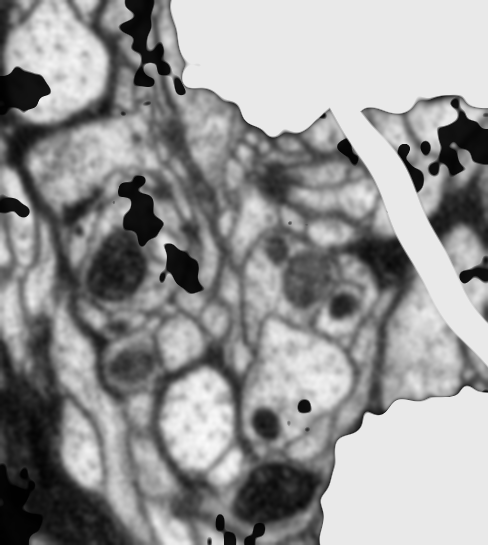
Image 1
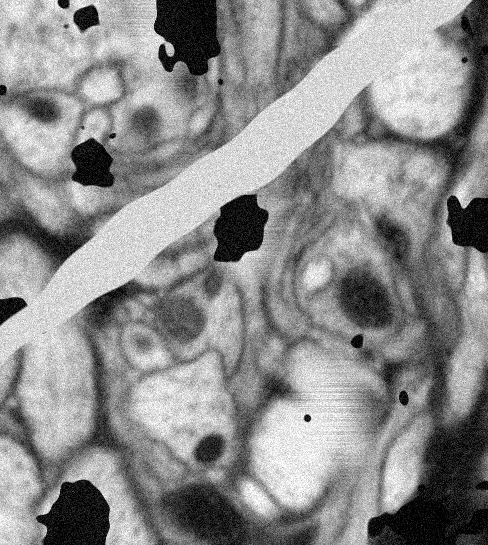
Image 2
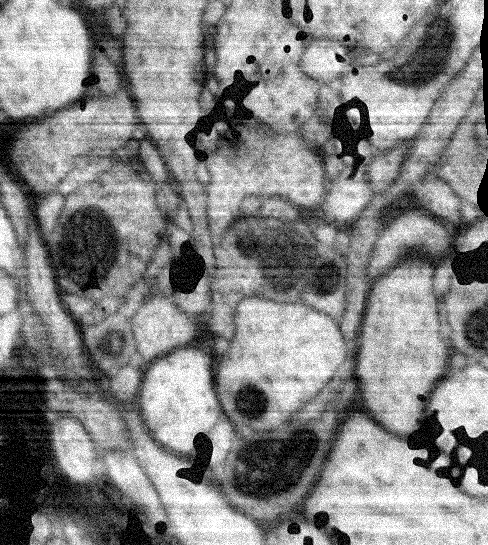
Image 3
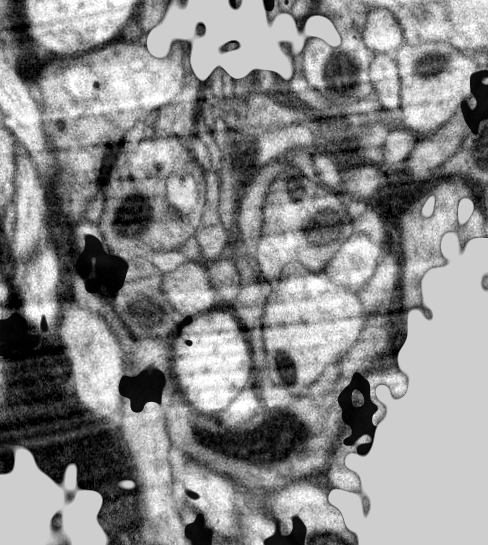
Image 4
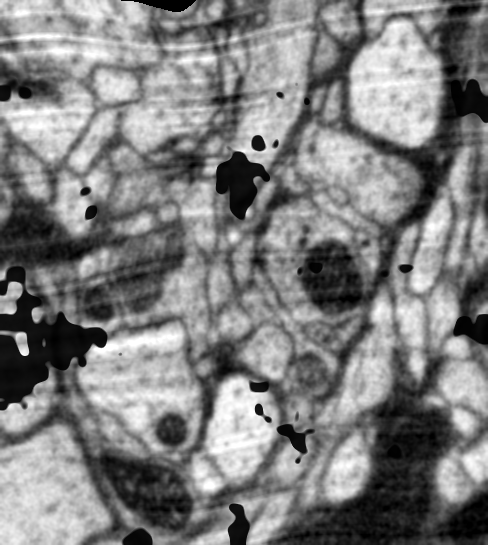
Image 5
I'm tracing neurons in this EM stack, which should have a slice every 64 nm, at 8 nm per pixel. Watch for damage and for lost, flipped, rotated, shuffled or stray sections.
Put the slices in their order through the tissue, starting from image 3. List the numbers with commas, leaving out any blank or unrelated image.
3, 5, 1, 2, 4

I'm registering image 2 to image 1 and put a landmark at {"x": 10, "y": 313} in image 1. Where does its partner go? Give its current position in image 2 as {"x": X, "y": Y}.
{"x": 475, "y": 345}

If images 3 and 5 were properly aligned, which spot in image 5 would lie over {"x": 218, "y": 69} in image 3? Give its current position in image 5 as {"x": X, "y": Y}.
{"x": 221, "y": 101}

